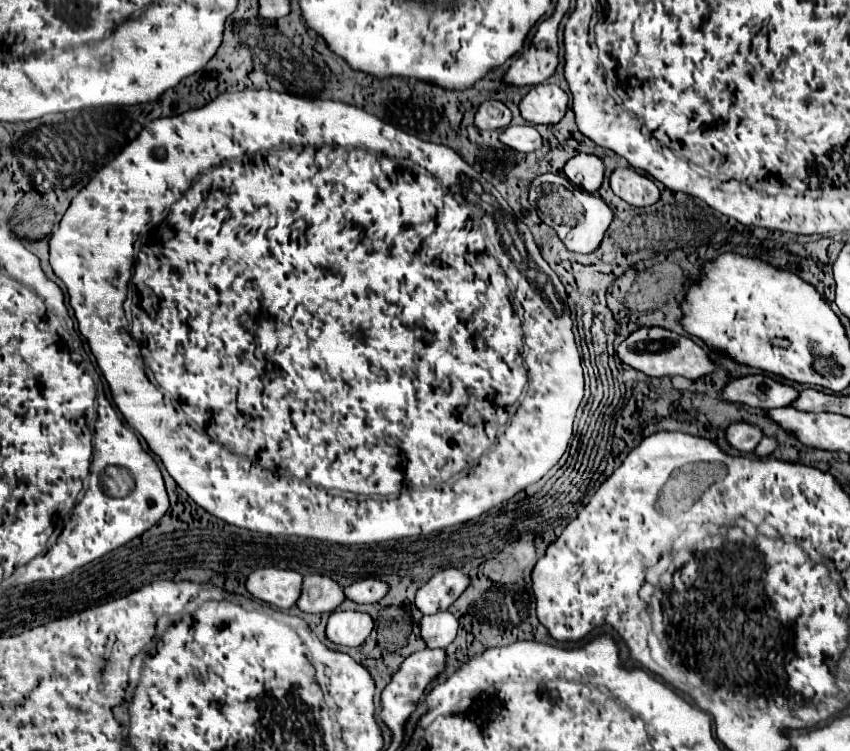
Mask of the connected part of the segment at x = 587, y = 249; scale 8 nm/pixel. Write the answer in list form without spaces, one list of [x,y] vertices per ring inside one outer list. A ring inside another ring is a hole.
[[[559,174],[537,176],[533,184],[539,184],[541,188],[541,194],[537,198],[539,218],[557,232],[567,250],[577,254],[595,252],[601,246],[601,240],[605,238],[605,232],[613,222],[613,210],[601,198],[591,196],[585,190],[579,190],[575,184],[571,184],[565,176]]]

